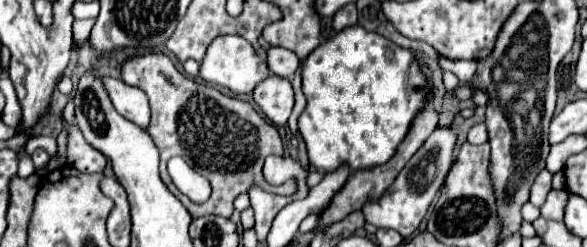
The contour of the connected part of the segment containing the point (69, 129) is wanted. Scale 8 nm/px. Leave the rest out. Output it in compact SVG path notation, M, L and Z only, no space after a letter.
M63 120L63 130L67 132L67 164L73 164L79 172L103 172L105 170L105 156L97 152L87 140L83 138L77 124L67 124Z

